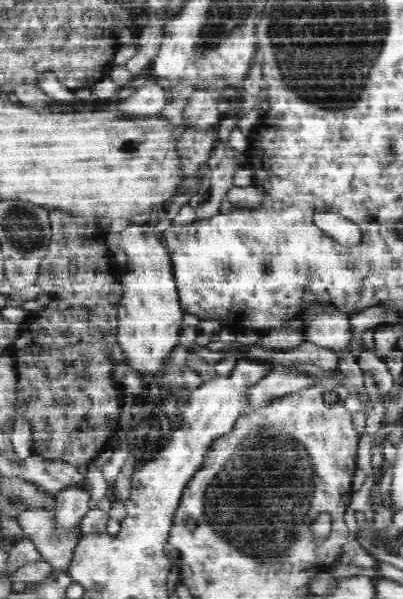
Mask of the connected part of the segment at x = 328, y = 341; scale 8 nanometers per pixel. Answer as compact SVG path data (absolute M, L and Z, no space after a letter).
M316 313L314 317L308 319L308 331L306 331L306 339L322 345L322 347L330 347L336 351L348 351L346 345L352 339L352 331L350 331L350 323L346 317L338 315L338 313Z

